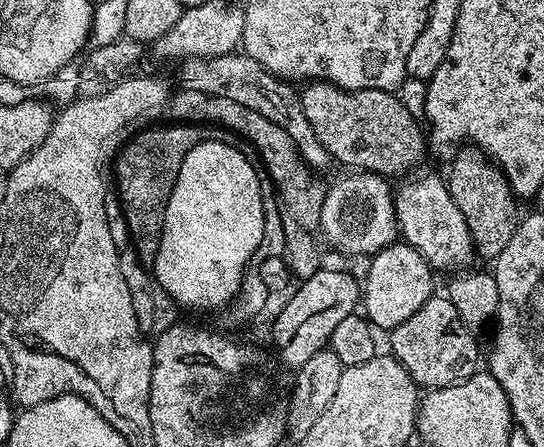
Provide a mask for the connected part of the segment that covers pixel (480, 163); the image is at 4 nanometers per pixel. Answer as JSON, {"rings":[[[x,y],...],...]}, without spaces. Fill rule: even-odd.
{"rings":[[[461,147],[456,150],[456,156],[451,158],[452,165],[446,172],[446,184],[450,191],[450,199],[454,199],[454,207],[462,211],[466,219],[466,227],[470,227],[470,239],[477,258],[495,259],[502,255],[506,243],[514,235],[518,224],[516,217],[517,198],[503,171],[494,161],[489,161],[483,151],[475,147]]]}

